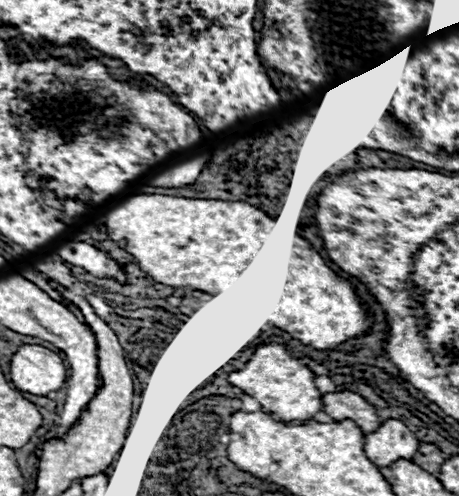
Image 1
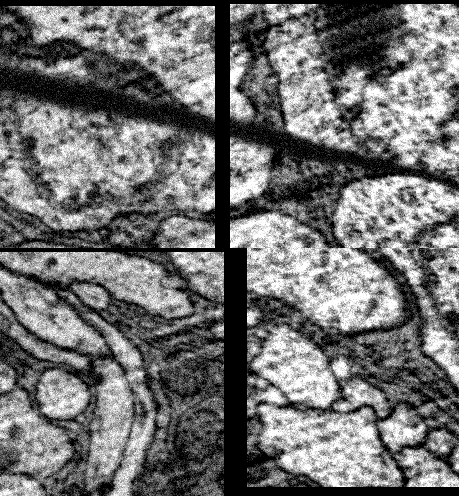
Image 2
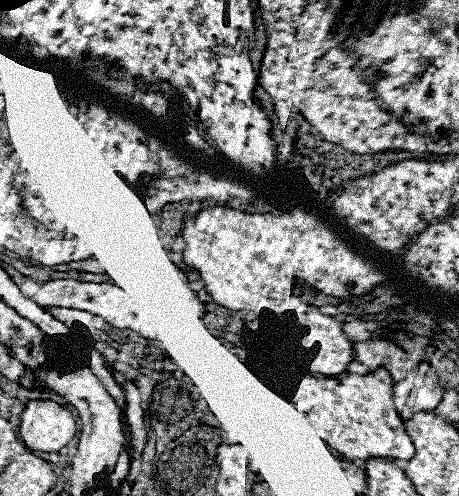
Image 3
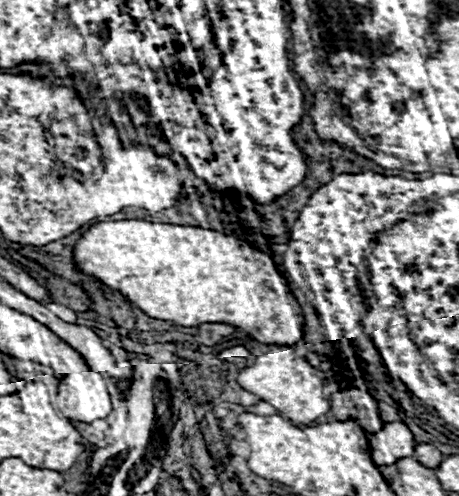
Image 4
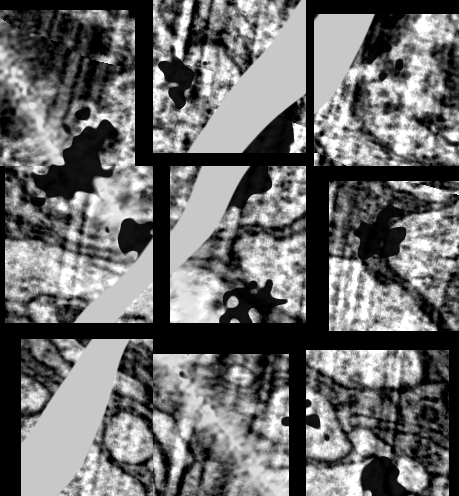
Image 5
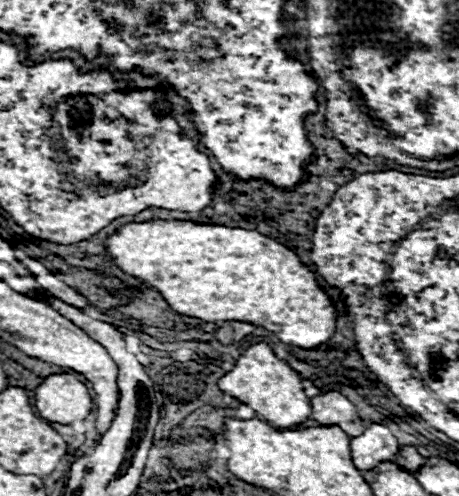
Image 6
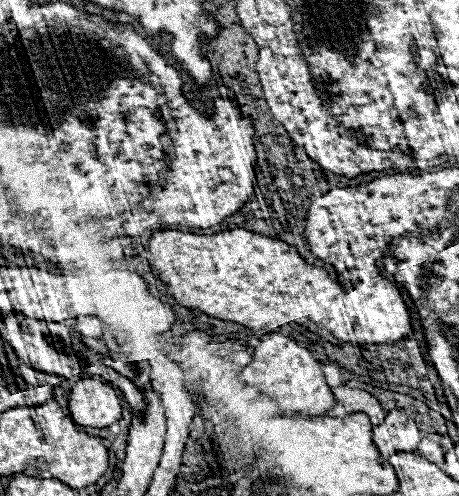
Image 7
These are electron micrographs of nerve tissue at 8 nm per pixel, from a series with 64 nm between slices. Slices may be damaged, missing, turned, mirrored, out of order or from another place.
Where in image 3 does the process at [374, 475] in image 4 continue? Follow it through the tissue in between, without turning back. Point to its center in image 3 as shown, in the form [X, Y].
[357, 418]

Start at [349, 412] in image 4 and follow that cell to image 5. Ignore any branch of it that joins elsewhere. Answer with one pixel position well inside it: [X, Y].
[362, 440]

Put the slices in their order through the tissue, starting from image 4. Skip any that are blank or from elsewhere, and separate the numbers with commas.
4, 6, 1, 3, 2, 7, 5

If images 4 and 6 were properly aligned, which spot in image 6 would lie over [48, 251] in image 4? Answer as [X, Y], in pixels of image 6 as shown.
[70, 248]

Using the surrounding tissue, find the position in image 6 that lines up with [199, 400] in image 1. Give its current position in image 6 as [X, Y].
[196, 413]

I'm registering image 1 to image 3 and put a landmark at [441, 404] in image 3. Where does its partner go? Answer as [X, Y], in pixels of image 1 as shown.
[422, 456]

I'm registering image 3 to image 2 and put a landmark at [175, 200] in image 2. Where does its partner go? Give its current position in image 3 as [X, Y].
[223, 193]

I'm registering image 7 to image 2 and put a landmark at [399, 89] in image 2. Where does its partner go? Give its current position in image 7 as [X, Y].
[373, 69]

